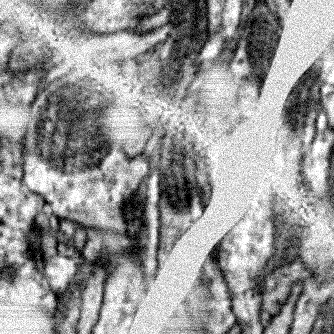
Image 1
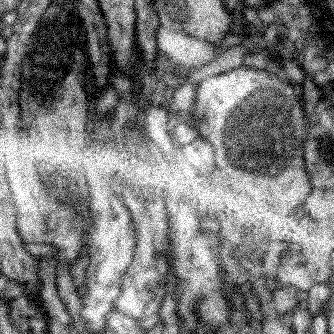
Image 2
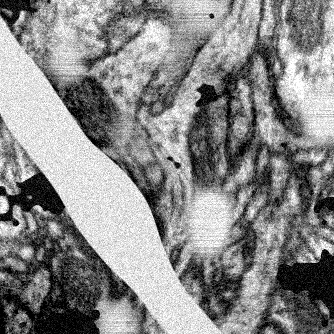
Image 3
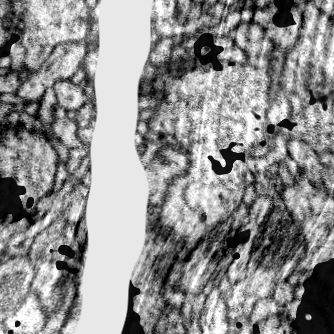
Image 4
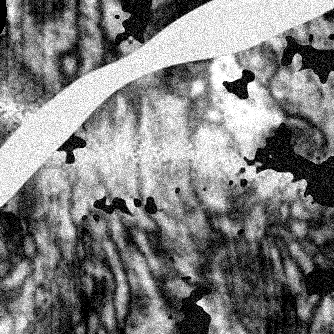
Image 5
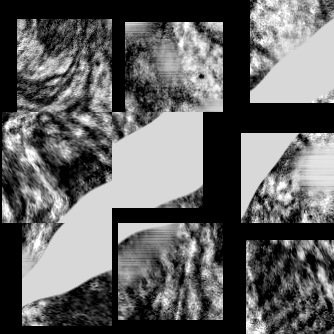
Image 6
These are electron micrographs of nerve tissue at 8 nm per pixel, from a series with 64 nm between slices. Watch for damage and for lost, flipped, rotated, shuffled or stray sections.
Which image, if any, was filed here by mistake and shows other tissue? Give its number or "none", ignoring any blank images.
4

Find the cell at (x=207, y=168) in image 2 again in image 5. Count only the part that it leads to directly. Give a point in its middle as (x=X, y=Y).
(x=210, y=190)

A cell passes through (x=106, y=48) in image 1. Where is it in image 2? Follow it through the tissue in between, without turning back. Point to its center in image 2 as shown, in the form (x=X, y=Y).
(x=187, y=51)

